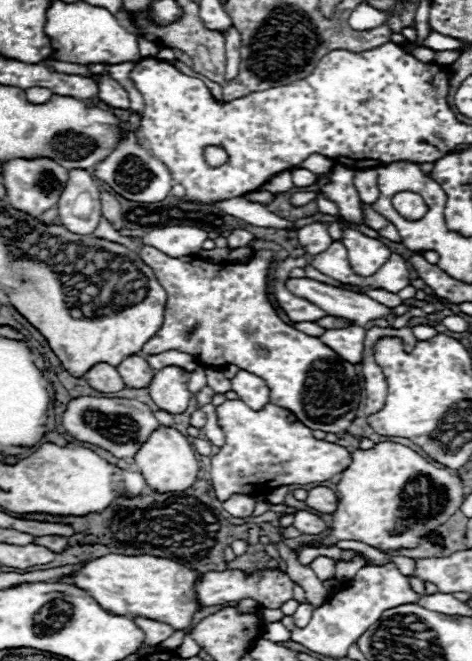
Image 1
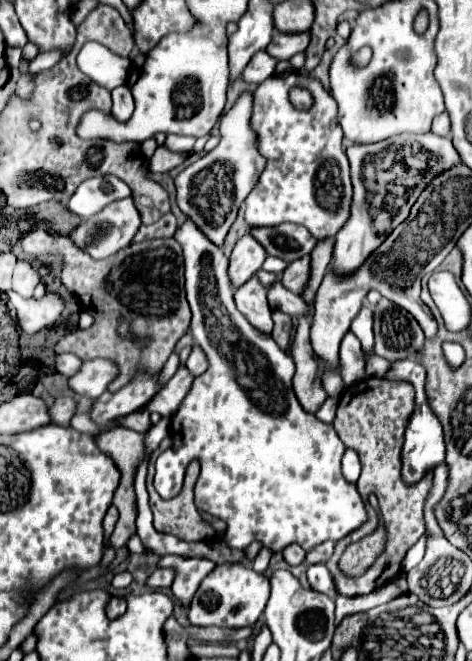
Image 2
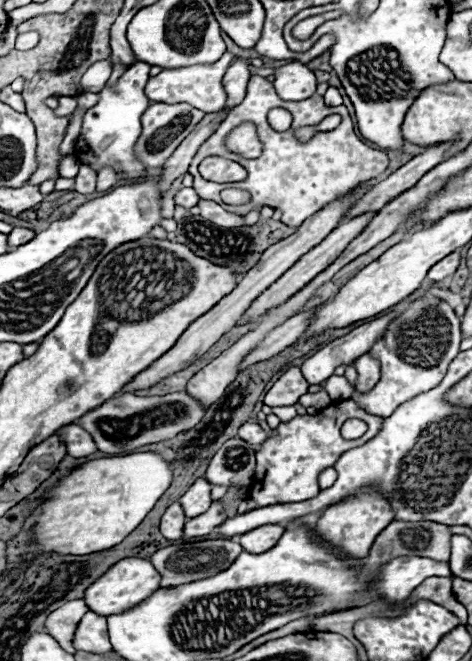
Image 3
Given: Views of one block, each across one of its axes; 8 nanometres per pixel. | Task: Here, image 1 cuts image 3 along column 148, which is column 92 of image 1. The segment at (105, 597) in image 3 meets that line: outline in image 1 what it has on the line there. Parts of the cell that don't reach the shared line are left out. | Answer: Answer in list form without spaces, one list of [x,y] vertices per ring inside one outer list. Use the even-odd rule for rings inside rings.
[[[108,554],[88,562],[70,582],[90,592],[104,610],[124,616],[144,616],[170,624],[174,630],[184,630],[192,624],[192,616],[200,610],[194,584],[202,572],[190,570],[170,558],[154,558],[152,554],[124,556]]]

